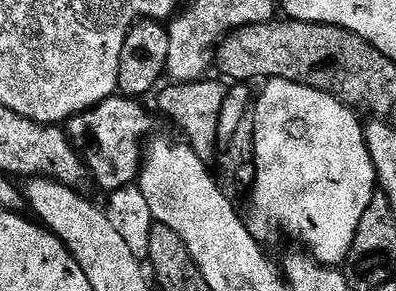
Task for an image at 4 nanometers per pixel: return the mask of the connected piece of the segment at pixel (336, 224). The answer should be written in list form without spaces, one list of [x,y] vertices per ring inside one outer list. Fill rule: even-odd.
[[[272,79],[264,85],[265,89],[259,92],[255,100],[255,180],[251,191],[253,198],[253,220],[251,224],[254,229],[269,228],[274,224],[282,228],[289,236],[302,240],[306,244],[308,255],[312,256],[319,264],[330,266],[344,265],[347,254],[355,242],[355,234],[359,230],[359,222],[363,218],[363,210],[371,206],[371,198],[378,191],[377,171],[371,162],[371,154],[367,150],[365,141],[365,129],[362,121],[357,121],[358,113],[350,108],[336,96],[327,94],[323,90],[315,90],[311,86],[303,86],[299,82],[287,82],[286,80]]]

